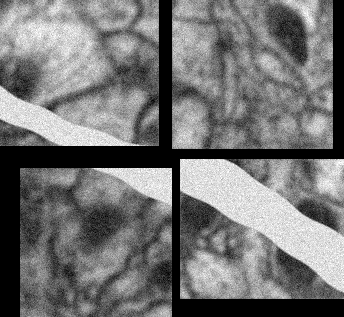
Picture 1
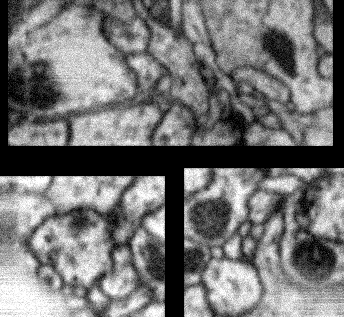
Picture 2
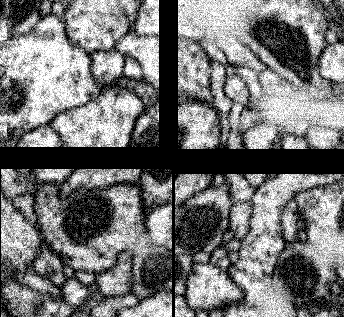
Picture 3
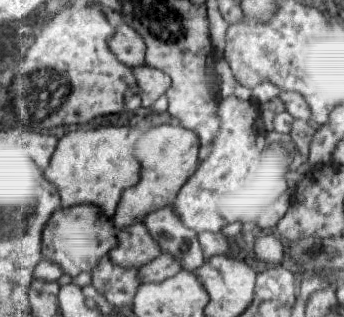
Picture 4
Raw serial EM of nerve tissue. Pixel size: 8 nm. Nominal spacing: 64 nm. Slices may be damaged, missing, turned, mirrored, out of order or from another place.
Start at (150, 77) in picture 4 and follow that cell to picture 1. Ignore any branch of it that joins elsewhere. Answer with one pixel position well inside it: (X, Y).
(123, 46)

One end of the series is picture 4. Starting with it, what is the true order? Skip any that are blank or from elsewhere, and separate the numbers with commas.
4, 2, 1, 3

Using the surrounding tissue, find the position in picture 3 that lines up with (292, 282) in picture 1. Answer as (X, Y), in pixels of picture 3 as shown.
(295, 292)

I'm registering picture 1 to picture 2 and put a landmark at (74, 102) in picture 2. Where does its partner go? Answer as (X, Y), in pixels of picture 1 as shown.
(54, 92)

